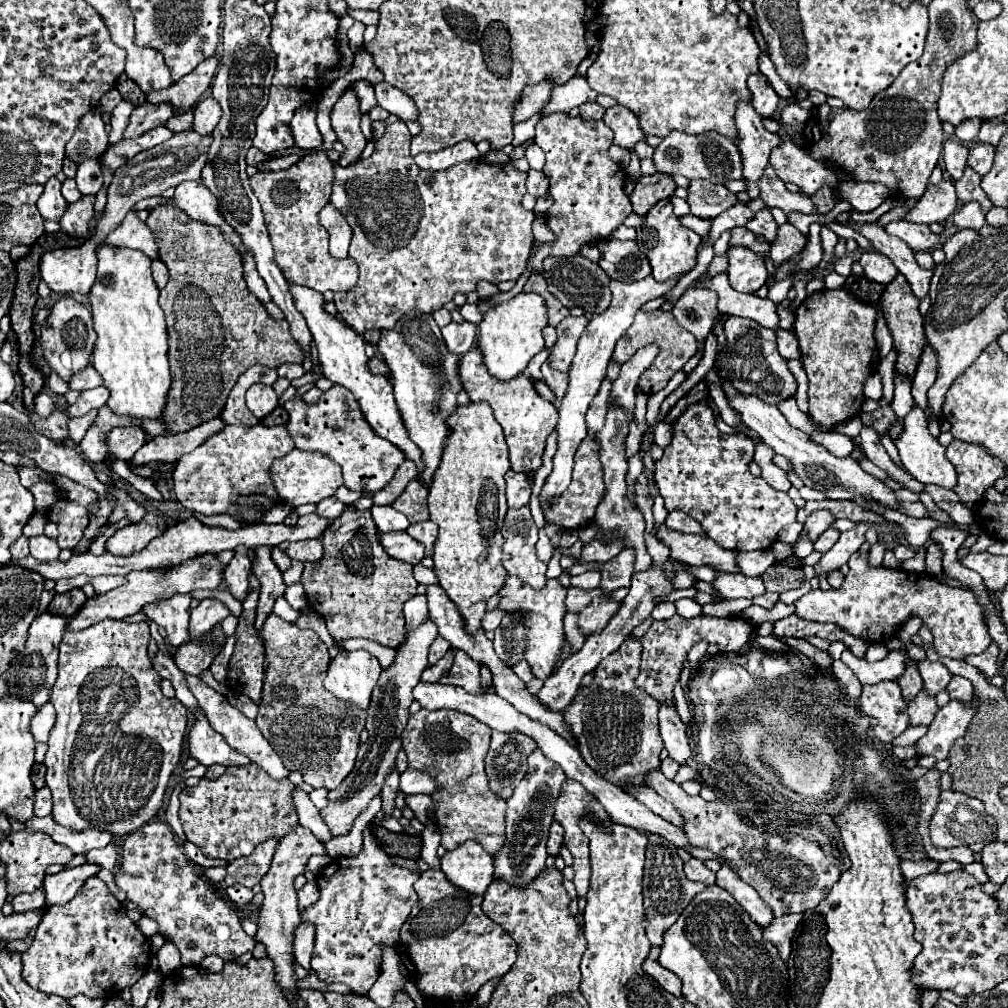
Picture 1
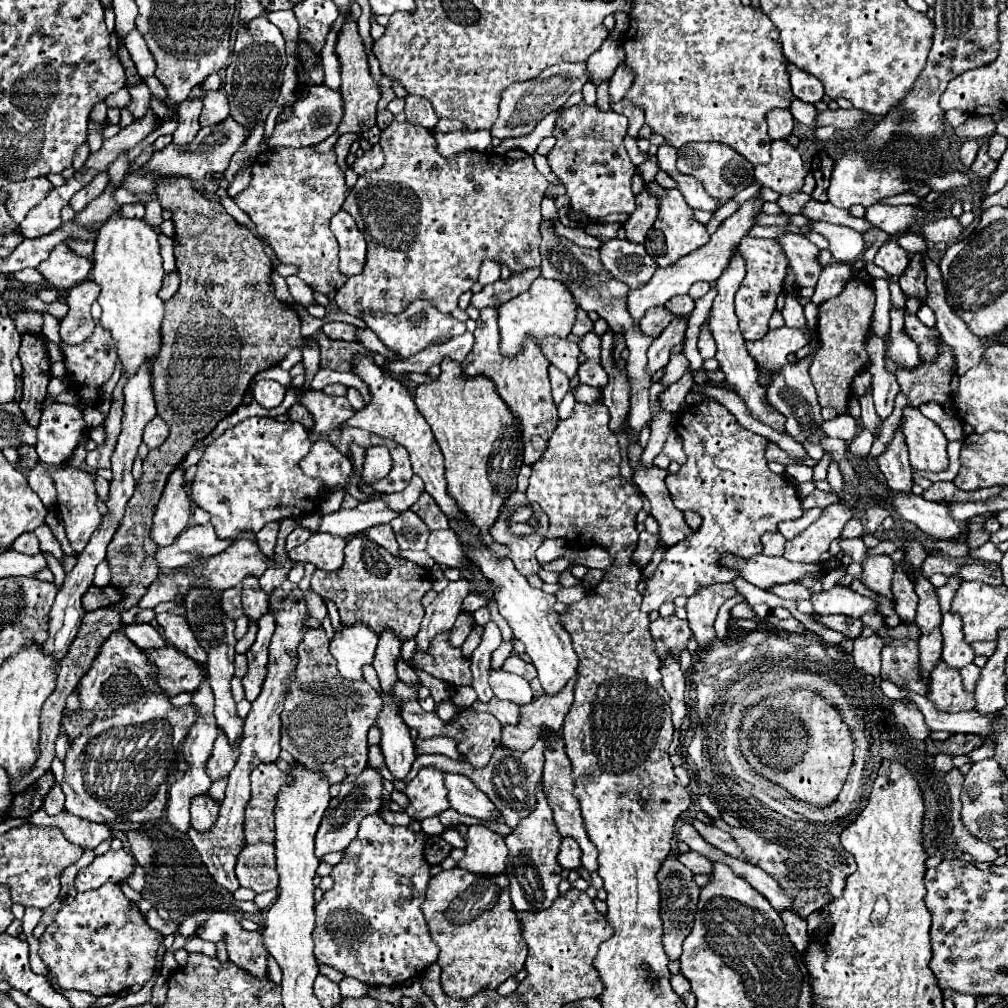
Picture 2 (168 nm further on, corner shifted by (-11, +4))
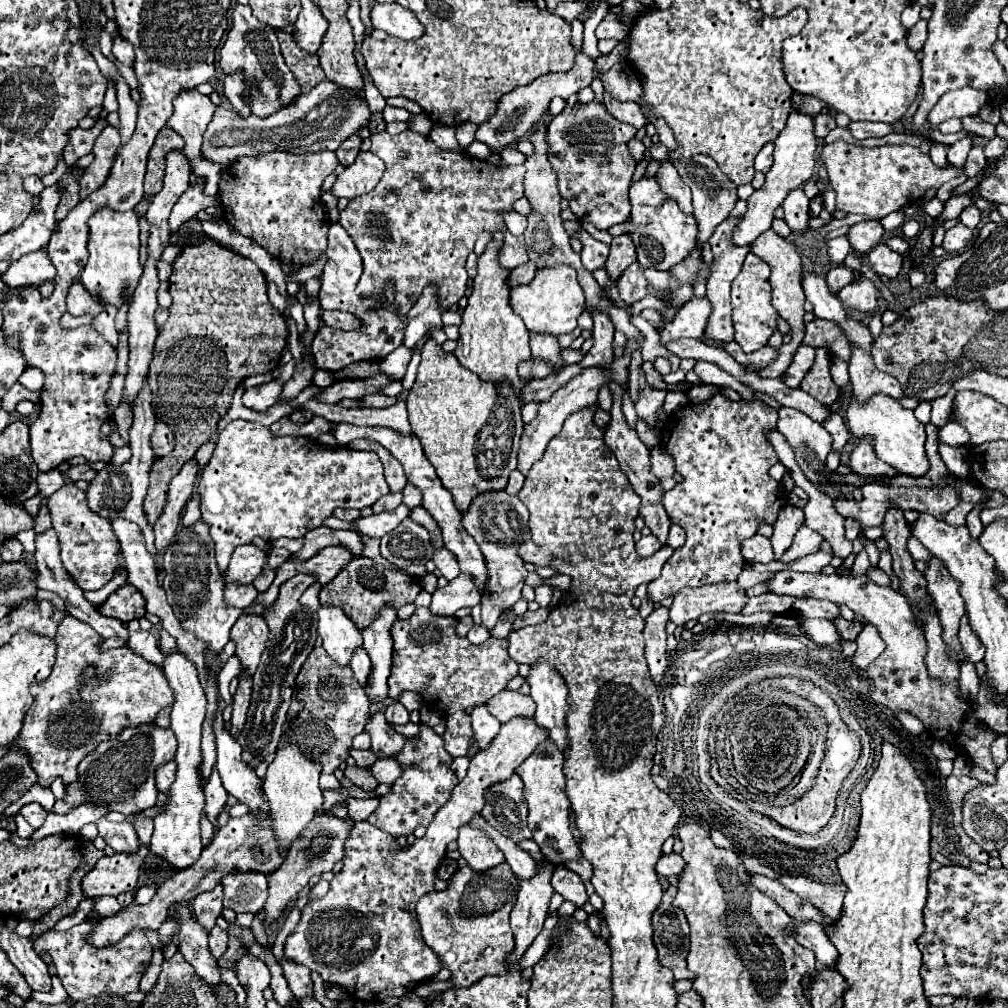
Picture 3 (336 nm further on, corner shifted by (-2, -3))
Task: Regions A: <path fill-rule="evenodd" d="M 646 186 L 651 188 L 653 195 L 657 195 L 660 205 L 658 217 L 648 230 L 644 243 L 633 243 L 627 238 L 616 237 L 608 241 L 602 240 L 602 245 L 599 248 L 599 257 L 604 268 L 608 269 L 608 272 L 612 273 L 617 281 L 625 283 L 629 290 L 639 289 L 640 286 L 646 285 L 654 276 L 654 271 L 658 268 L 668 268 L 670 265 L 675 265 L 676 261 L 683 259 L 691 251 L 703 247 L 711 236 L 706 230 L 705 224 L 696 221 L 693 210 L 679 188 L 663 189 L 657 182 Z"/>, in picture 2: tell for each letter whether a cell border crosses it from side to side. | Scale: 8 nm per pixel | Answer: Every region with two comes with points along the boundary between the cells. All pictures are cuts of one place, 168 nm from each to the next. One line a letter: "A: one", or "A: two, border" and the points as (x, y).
A: two, border (643, 243), (647, 252), (659, 267)

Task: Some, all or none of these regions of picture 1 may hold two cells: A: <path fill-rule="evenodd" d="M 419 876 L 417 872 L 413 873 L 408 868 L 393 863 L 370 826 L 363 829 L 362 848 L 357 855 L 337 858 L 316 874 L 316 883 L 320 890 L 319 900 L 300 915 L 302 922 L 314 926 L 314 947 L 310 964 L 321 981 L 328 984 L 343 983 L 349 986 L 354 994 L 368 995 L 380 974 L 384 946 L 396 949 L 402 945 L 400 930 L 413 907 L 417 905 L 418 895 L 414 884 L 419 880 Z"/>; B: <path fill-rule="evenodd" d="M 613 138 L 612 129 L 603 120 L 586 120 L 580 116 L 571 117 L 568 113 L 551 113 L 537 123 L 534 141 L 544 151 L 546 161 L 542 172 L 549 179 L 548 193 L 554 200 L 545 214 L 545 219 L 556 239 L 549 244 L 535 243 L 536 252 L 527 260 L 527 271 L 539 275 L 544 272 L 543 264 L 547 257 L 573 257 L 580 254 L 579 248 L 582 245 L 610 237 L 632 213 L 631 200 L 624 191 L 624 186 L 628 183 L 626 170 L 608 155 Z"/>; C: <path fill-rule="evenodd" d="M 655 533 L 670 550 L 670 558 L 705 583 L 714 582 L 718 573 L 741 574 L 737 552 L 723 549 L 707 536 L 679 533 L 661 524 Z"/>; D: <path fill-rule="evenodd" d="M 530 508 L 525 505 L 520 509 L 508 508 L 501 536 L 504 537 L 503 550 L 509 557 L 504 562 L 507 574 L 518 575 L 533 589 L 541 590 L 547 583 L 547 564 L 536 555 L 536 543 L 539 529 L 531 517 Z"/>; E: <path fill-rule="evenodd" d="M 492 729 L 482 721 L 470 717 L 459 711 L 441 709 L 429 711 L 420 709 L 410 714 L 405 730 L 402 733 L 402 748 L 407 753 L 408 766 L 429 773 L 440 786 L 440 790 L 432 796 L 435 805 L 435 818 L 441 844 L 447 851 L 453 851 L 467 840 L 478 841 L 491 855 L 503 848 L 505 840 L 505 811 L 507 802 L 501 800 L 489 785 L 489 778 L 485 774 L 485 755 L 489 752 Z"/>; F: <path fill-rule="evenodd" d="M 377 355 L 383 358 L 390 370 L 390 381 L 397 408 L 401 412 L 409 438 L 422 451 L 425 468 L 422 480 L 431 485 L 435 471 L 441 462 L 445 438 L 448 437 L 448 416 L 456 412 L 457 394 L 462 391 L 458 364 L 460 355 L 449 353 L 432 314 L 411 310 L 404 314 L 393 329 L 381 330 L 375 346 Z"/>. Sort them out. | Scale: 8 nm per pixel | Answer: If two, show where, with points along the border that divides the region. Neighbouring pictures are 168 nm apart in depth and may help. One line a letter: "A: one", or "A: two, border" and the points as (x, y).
A: one
B: one
C: two, border (681, 565), (684, 562), (695, 566), (710, 566), (718, 572)
D: one
E: one
F: one

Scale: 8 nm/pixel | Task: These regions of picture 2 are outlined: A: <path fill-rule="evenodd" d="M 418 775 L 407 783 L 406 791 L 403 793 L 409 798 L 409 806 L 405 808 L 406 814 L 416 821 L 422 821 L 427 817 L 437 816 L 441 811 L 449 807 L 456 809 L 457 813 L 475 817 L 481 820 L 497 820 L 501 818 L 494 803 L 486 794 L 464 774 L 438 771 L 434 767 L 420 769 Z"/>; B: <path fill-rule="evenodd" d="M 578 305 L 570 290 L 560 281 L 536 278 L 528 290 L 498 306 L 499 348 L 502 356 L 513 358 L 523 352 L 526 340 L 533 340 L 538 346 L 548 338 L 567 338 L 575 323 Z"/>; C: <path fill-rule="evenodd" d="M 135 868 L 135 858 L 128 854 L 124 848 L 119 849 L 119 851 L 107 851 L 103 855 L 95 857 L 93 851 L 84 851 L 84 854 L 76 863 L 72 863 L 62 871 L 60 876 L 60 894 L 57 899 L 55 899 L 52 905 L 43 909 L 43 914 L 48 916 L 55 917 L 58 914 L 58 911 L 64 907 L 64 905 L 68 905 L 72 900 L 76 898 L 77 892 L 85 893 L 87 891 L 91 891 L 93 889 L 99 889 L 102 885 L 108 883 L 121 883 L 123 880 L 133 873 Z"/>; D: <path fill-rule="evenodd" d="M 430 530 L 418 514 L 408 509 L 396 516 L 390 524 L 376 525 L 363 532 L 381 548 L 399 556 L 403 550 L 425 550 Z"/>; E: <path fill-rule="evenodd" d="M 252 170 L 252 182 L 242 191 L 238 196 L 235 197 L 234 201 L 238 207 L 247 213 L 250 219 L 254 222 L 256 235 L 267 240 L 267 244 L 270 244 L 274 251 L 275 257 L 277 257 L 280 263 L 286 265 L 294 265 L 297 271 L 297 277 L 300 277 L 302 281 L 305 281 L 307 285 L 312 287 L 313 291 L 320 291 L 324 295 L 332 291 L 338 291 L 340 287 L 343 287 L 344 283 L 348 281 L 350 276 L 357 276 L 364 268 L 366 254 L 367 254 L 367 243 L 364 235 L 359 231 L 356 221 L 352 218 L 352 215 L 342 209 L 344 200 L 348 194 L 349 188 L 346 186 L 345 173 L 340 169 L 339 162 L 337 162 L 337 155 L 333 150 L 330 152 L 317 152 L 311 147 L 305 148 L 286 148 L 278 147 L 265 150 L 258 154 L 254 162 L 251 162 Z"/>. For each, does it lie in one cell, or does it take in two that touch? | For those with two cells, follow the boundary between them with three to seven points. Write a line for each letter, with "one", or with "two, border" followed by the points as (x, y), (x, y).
A: two, border (443, 773), (442, 780), (449, 805)
B: one
C: two, border (95, 857), (73, 878), (73, 884), (77, 891)
D: two, border (390, 524), (397, 544), (402, 550)
E: two, border (341, 208), (330, 218), (329, 229), (337, 240), (338, 268), (348, 278)

